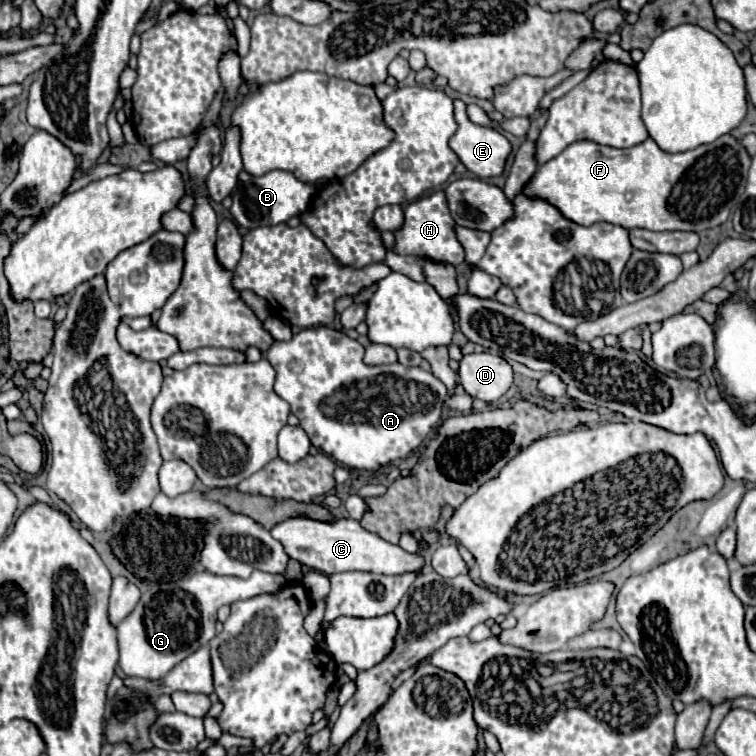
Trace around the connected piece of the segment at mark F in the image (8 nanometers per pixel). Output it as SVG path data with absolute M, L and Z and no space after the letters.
M724 135L714 143L704 147L696 147L692 151L668 155L660 151L660 147L646 139L644 143L630 149L616 149L598 145L594 141L576 141L568 145L560 155L546 161L536 173L526 181L524 195L544 199L554 205L566 219L578 225L594 225L594 223L612 223L624 229L648 229L648 231L706 231L722 225L730 215L730 201L740 181L740 171L746 171L750 165L750 157L746 149L732 137Z

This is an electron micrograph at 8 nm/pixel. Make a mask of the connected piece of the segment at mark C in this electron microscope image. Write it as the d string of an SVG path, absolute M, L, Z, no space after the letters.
M300 515L276 523L270 529L270 535L282 541L290 559L324 575L332 575L340 571L374 571L384 575L400 575L406 571L422 569L424 565L424 559L420 555L406 553L402 547L380 539L376 533L362 529L360 523L354 519L316 521Z

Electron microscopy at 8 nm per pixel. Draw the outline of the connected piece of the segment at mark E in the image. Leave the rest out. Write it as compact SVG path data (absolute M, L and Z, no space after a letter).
M458 107L456 123L458 131L450 139L450 149L464 167L480 179L500 175L512 151L508 139L496 129L474 125L466 115L466 107Z

